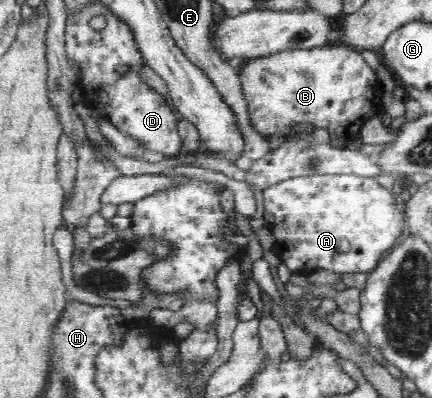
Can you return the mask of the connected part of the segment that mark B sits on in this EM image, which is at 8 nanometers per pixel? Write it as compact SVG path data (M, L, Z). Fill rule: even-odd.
M335 39L313 49L280 50L245 60L239 79L243 97L246 99L246 116L250 121L250 128L266 141L272 134L279 134L281 140L285 140L296 124L312 124L314 128L326 128L330 133L330 140L349 143L359 138L364 122L385 111L382 105L383 90L376 71L365 61L361 51L349 43Z

